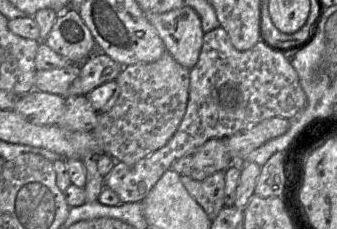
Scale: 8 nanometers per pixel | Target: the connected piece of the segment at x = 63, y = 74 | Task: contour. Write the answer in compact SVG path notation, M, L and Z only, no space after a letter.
M71 64L64 68L38 70L34 89L67 97L67 92L80 72L80 64Z

